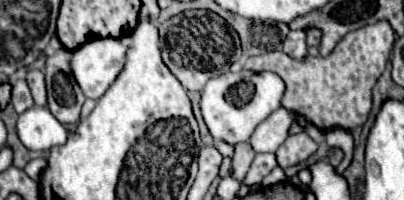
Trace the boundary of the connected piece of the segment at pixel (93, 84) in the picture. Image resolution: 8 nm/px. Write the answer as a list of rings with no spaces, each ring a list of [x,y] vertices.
[[[105,37],[87,41],[71,53],[73,75],[85,97],[99,99],[119,77],[127,61],[127,47],[121,39]]]

